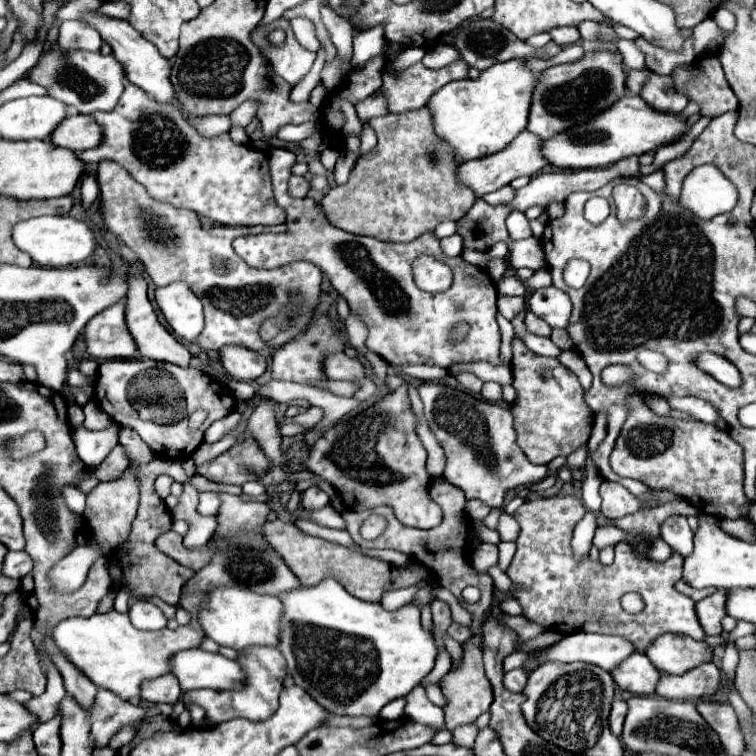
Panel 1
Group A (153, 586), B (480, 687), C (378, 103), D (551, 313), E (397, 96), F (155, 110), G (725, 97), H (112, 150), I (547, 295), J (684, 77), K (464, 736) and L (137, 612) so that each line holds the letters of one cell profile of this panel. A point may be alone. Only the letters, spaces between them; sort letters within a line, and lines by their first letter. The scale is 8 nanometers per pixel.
A
B
C
D I
E
F H
G J
K
L

